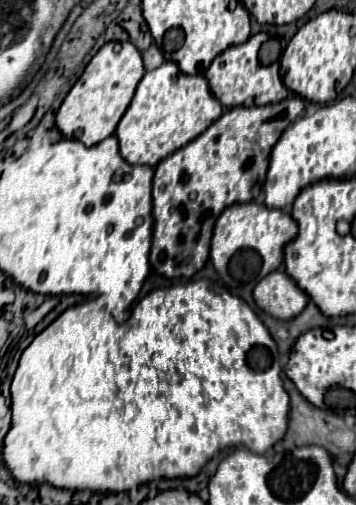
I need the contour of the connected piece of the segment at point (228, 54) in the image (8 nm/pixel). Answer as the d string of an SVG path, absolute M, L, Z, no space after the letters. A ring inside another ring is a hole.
M261 31L253 37L249 37L247 43L243 43L239 47L229 47L227 51L223 51L223 55L219 55L207 69L205 77L209 81L209 89L221 101L221 105L225 109L233 109L237 105L245 105L245 107L269 105L269 103L279 103L287 97L287 89L279 77L279 63L261 65L257 59L259 47L267 39L269 39L269 35L265 31Z

